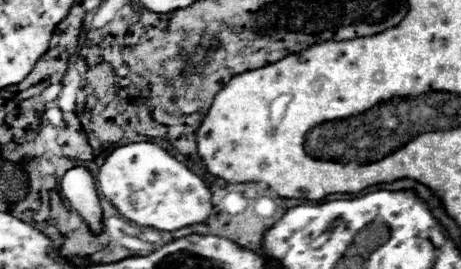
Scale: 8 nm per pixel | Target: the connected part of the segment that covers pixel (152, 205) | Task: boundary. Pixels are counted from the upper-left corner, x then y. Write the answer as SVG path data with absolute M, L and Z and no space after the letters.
M136 142L114 148L100 166L96 180L104 198L108 198L124 218L140 226L178 230L206 222L212 212L210 190L204 180L156 142Z

